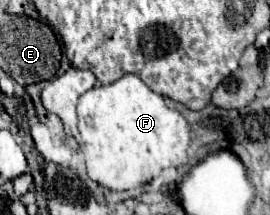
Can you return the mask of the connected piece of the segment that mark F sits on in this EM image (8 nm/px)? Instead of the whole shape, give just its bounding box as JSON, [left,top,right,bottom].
[78,73,188,191]

